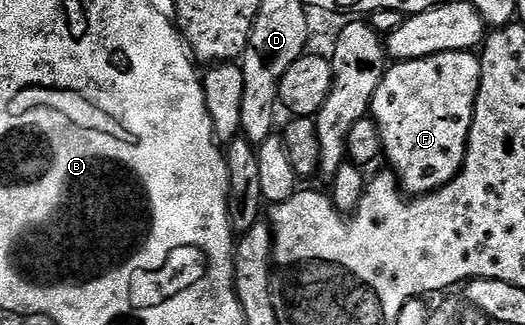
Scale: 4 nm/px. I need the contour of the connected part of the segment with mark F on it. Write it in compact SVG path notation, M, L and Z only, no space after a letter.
M468 50L440 52L420 60L395 61L380 80L370 104L369 117L378 126L382 141L382 154L387 158L389 169L398 178L398 185L407 195L421 196L447 186L466 159L466 145L470 125L474 122L474 101L478 95L482 63L477 53Z

